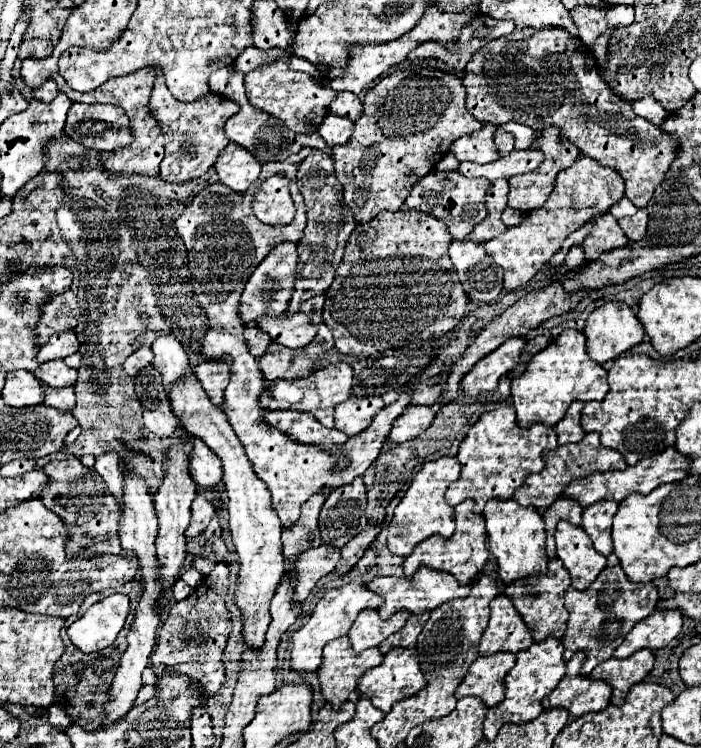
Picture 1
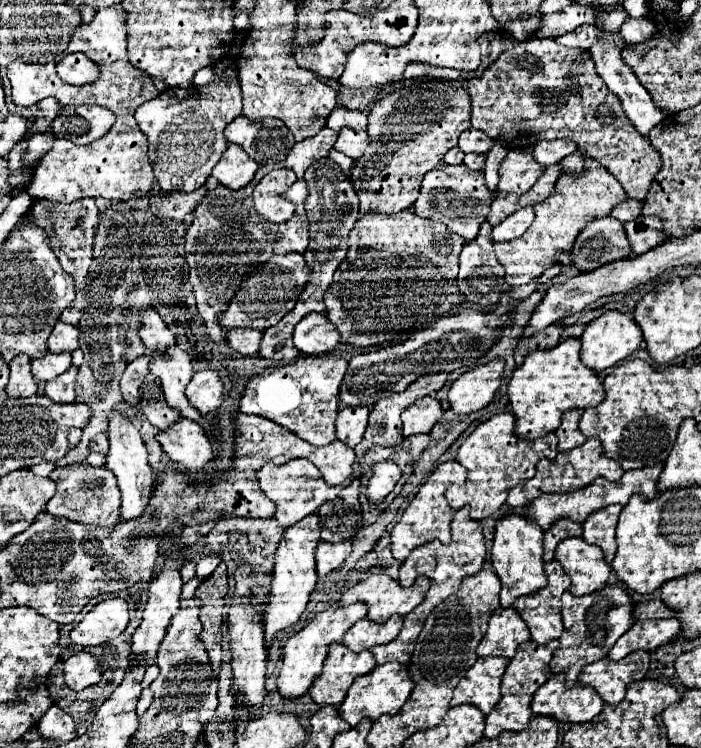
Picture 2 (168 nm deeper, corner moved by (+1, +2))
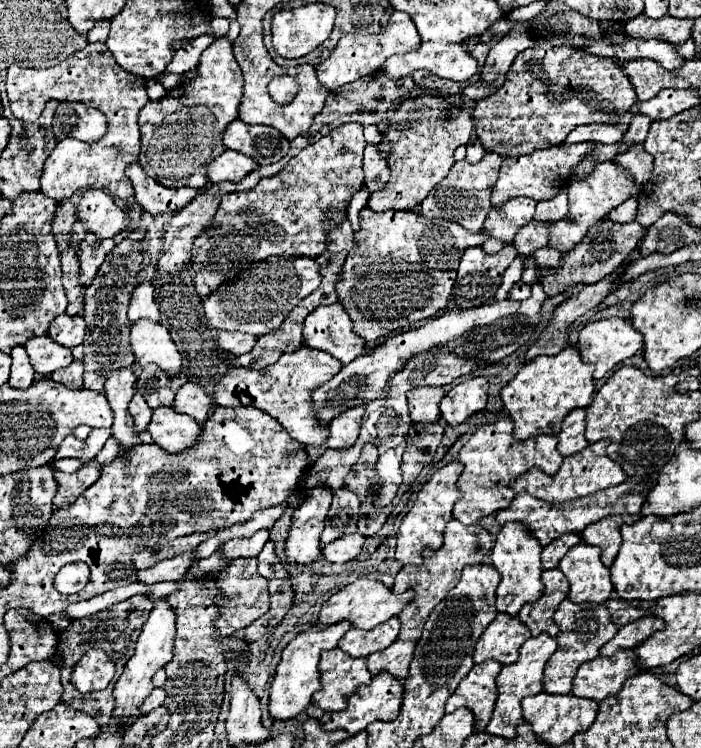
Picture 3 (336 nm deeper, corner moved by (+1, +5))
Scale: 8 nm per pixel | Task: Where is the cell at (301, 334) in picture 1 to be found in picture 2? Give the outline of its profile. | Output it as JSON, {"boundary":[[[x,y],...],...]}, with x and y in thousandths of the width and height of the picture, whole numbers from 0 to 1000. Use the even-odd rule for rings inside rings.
{"boundary":[[[437,420],[419,439],[419,463],[442,476],[474,471],[485,460],[479,439],[468,430],[462,420]]]}

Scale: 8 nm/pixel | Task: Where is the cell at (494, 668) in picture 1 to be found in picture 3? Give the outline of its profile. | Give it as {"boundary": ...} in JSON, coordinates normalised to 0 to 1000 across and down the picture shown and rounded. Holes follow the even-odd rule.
{"boundary":[[[690,884],[685,889],[676,889],[673,897],[656,910],[645,932],[636,937],[636,953],[650,951],[653,945],[668,945],[679,959],[679,977],[690,977],[702,959],[705,937],[710,932],[708,905],[713,894],[716,889],[708,884]]]}

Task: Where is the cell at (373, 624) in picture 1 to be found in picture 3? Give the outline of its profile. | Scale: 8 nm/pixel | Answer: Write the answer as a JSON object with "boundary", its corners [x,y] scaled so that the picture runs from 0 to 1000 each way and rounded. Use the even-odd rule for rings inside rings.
{"boundary":[[[568,825],[553,828],[551,833],[542,833],[539,838],[519,844],[519,841],[508,841],[502,838],[482,860],[482,865],[496,873],[499,878],[525,878],[536,870],[551,868],[571,844],[571,830]]]}

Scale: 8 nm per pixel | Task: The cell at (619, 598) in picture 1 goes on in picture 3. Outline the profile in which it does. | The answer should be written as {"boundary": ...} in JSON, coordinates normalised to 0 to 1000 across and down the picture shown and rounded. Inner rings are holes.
{"boundary":[[[805,801],[790,820],[790,830],[799,838],[799,846],[793,852],[796,870],[782,881],[776,894],[776,924],[779,926],[813,926],[816,908],[825,897],[825,892],[853,876],[853,868],[864,862],[882,844],[882,838],[870,830],[867,814],[862,806],[816,806],[813,801]]]}

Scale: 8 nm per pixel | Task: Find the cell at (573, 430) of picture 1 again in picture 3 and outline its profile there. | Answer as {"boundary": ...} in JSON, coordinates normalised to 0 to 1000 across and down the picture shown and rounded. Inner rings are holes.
{"boundary":[[[819,547],[810,552],[810,557],[802,566],[802,576],[796,582],[796,603],[799,608],[810,611],[825,603],[830,603],[839,590],[833,584],[836,576],[836,549],[833,547]]]}

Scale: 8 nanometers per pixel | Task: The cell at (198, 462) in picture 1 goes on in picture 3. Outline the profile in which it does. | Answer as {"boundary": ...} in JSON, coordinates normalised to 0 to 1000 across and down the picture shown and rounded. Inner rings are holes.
{"boundary":[[[223,544],[211,568],[217,587],[240,606],[257,606],[274,598],[285,582],[285,568],[245,544]]]}

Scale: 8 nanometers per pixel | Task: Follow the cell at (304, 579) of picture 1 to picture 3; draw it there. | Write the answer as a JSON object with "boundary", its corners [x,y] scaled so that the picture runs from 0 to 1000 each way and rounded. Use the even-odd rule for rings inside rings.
{"boundary":[[[499,713],[499,715],[491,715],[485,721],[479,721],[476,726],[468,726],[459,737],[459,742],[465,745],[465,750],[471,753],[494,753],[494,750],[502,750],[508,747],[508,742],[516,737],[516,729],[519,729],[519,721],[516,715],[511,713]]]}

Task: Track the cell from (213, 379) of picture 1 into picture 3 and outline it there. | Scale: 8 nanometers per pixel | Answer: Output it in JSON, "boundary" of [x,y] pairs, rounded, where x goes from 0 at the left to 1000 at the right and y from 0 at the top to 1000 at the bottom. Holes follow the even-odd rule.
{"boundary":[[[268,509],[254,520],[245,547],[251,552],[265,552],[265,555],[277,557],[277,563],[288,568],[302,549],[302,533],[291,525],[291,520],[285,515]]]}

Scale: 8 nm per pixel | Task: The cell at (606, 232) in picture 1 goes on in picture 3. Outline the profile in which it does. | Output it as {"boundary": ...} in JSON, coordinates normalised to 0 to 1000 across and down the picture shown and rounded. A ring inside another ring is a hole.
{"boundary":[[[859,293],[856,298],[845,301],[833,314],[833,320],[822,330],[816,330],[816,336],[810,336],[807,341],[800,341],[797,336],[782,329],[767,333],[759,338],[765,357],[785,361],[776,370],[770,368],[767,376],[785,397],[805,392],[807,384],[816,384],[825,378],[833,378],[833,381],[853,378],[870,365],[876,365],[887,354],[887,349],[910,330],[910,322],[919,317],[919,309],[922,306],[907,295],[884,301],[884,298],[873,298],[870,293]],[[795,360],[799,362],[792,362]]]}

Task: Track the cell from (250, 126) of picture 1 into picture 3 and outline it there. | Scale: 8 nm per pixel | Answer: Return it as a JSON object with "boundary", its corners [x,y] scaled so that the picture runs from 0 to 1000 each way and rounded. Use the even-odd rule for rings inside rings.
{"boundary":[[[334,159],[320,175],[320,197],[354,207],[368,221],[388,221],[411,205],[414,191],[391,170],[354,167]]]}

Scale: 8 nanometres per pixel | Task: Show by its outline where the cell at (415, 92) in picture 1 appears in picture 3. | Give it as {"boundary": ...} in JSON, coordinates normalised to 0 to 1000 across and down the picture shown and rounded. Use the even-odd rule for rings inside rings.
{"boundary":[[[602,127],[593,132],[579,132],[562,148],[559,164],[548,175],[548,189],[539,194],[545,207],[556,218],[556,242],[545,255],[536,255],[525,266],[525,277],[534,282],[551,279],[591,279],[599,274],[613,253],[625,247],[648,221],[648,202],[673,186],[676,162],[665,146],[656,148],[650,159],[636,159],[642,138],[633,130]]]}

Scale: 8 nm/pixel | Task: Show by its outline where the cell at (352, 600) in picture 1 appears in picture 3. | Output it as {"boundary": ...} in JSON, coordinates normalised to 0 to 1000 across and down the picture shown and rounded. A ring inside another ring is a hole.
{"boundary":[[[485,830],[462,844],[442,838],[437,846],[428,846],[425,852],[419,852],[411,865],[402,870],[402,881],[394,892],[394,902],[385,918],[385,940],[382,940],[382,951],[385,959],[391,961],[419,961],[428,953],[434,953],[442,940],[445,940],[445,929],[459,918],[456,916],[456,897],[454,897],[454,884],[456,884],[456,873],[462,868],[476,868],[482,862],[482,857],[488,854],[488,849],[499,841],[502,836],[496,830]]]}

